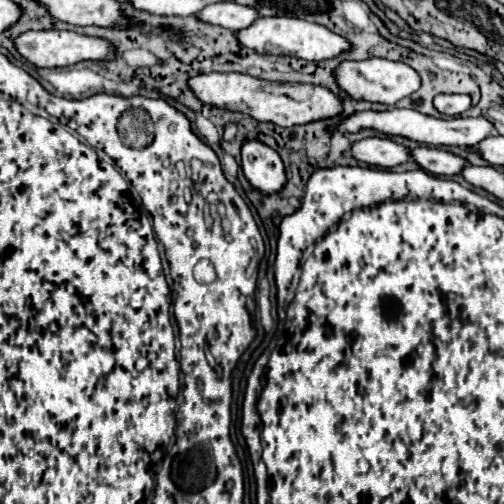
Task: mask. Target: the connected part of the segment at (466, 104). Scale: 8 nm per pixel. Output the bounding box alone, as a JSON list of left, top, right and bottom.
[434,94,472,116]

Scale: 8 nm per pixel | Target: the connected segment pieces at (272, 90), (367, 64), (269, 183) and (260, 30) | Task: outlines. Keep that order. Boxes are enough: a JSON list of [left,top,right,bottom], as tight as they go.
[[190,74,344,126],[336,58,422,104],[242,140,286,194],[238,16,352,60]]

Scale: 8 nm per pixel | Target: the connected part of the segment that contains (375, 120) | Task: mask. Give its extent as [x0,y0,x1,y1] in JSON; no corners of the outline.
[340,108,496,146]

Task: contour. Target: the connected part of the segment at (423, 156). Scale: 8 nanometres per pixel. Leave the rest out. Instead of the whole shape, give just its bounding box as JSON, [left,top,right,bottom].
[412,146,468,176]

